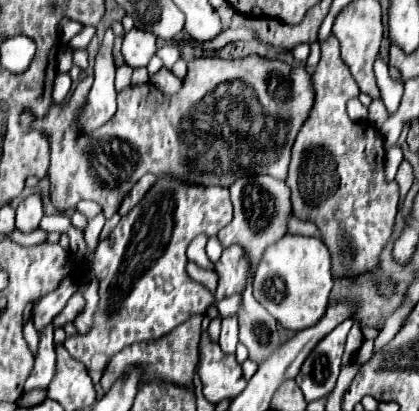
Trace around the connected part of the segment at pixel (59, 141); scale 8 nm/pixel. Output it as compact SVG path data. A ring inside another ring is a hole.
M200 56L200 58L194 58L194 60L188 62L188 76L184 78L182 90L178 94L174 94L174 96L164 96L156 86L150 86L150 90L146 94L146 84L124 88L118 94L118 110L116 110L114 118L106 126L102 126L102 130L96 130L88 140L74 138L74 130L70 130L70 126L74 126L74 120L76 120L76 108L80 108L82 102L84 102L84 86L78 84L78 88L74 90L70 102L58 104L58 106L50 106L48 114L40 122L40 130L48 136L48 142L50 142L50 170L48 170L48 176L50 176L50 182L52 182L52 188L50 188L52 204L60 212L68 212L68 210L74 210L80 200L92 200L92 202L98 202L104 208L104 216L106 218L112 218L118 212L120 202L124 200L124 196L150 170L156 176L172 174L180 182L188 182L188 184L194 184L196 182L196 186L226 186L226 188L230 188L236 178L246 176L246 174L268 174L268 176L274 176L278 180L286 180L288 162L290 162L290 146L292 146L292 142L294 142L294 138L298 134L300 124L308 118L308 114L312 110L312 104L314 104L314 86L312 86L312 74L304 66L296 66L294 68L294 66L288 66L284 62L266 60L266 58L260 58L260 56L248 56L248 58L242 58L242 60L220 60L220 58L204 58L204 56Z

